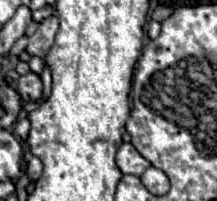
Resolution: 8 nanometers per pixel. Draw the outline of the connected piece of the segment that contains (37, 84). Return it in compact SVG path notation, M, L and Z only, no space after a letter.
M33 72L21 76L17 80L17 92L23 102L39 102L41 98L41 78Z

